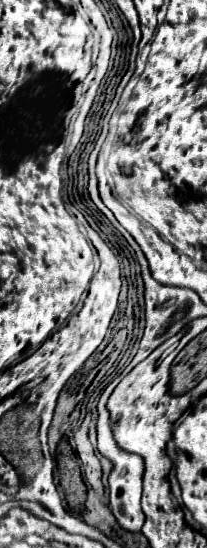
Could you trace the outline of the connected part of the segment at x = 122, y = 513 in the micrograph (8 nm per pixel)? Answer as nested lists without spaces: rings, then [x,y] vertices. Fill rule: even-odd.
[[[98,418],[98,452],[112,462],[112,472],[108,478],[110,484],[110,510],[116,516],[118,524],[128,532],[138,532],[144,524],[144,514],[140,510],[140,496],[142,496],[142,474],[144,474],[144,460],[138,454],[130,454],[122,450],[112,436],[110,418]]]

